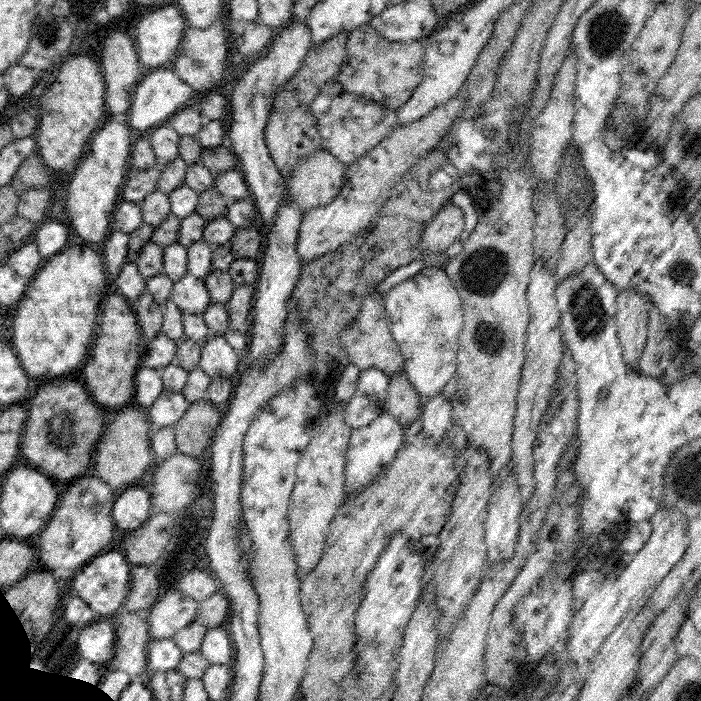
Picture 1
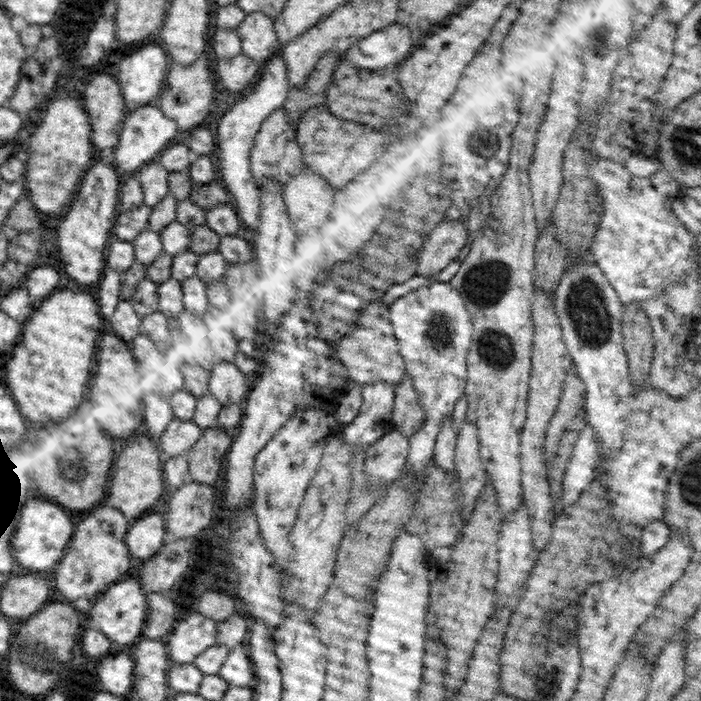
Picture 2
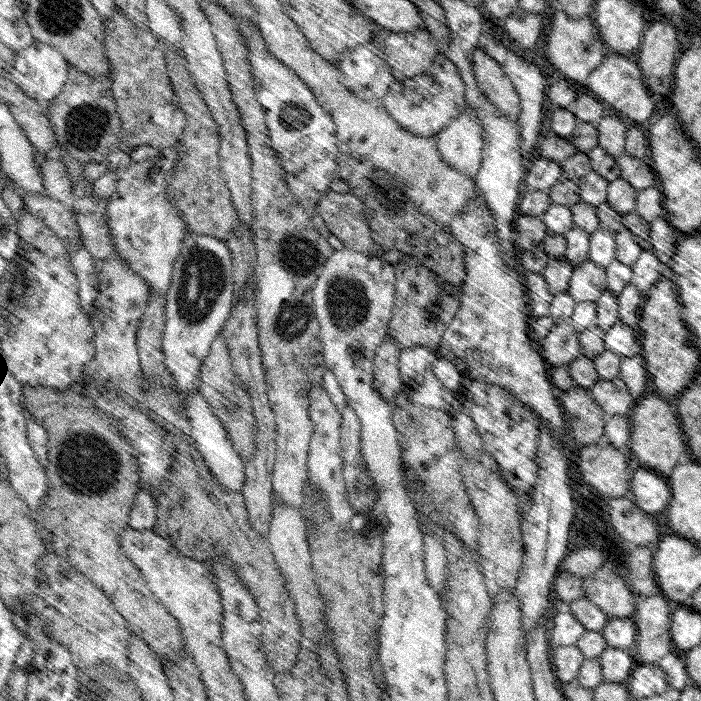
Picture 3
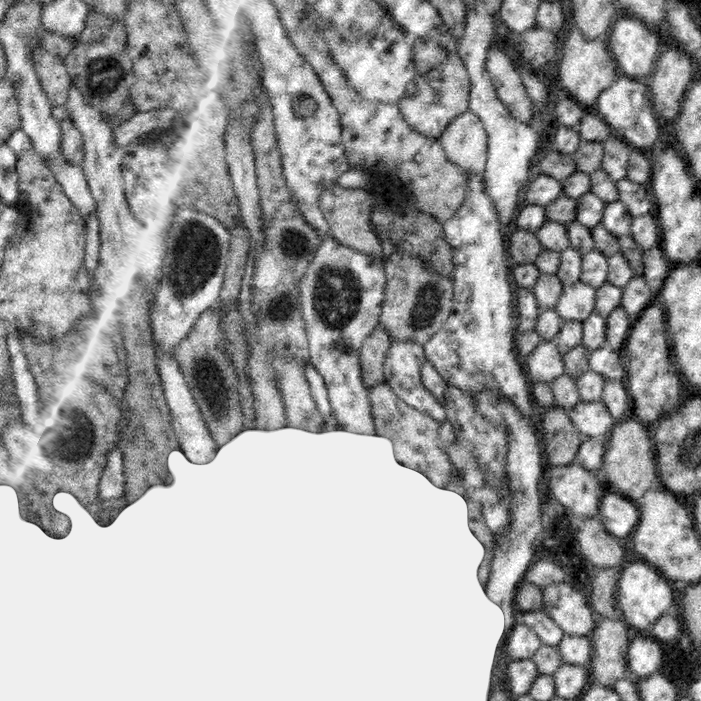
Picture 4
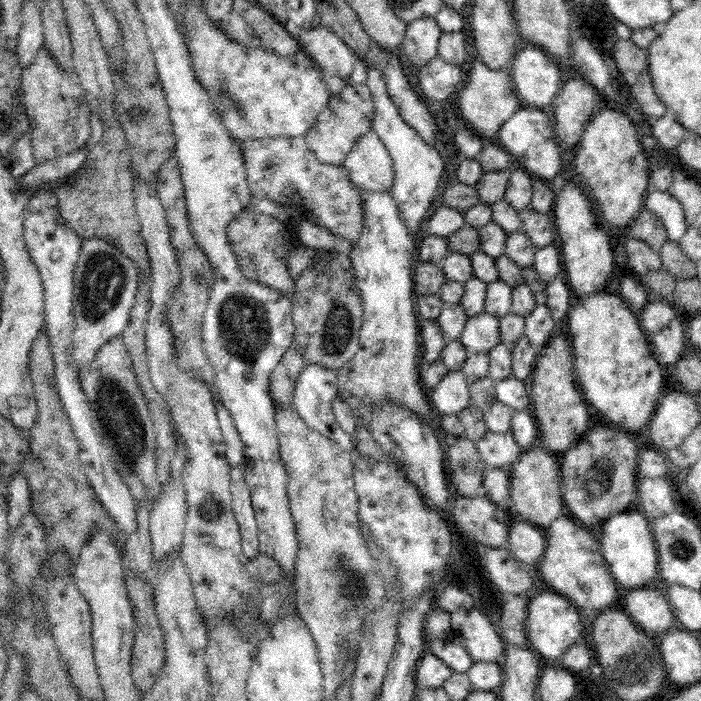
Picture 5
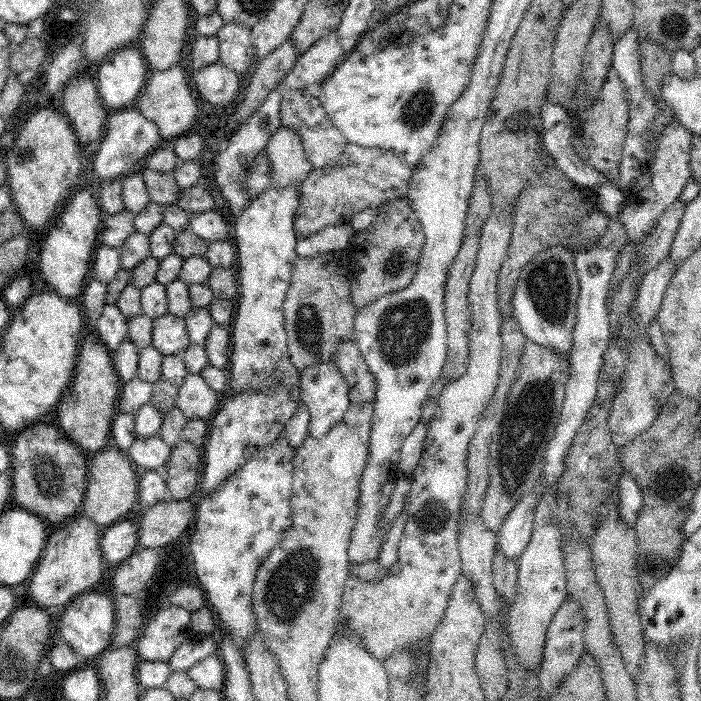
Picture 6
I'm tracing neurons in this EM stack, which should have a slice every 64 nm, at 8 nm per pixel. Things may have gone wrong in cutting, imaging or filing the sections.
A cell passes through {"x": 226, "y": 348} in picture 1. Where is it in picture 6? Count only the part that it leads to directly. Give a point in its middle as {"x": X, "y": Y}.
{"x": 196, "y": 399}

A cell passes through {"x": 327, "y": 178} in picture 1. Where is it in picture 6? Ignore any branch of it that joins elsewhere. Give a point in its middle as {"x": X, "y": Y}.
{"x": 290, "y": 164}

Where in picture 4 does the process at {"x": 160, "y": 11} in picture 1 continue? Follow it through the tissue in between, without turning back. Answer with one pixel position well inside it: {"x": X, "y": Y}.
{"x": 635, "y": 49}

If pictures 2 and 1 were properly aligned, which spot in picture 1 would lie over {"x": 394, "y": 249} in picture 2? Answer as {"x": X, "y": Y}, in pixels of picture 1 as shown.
{"x": 394, "y": 234}

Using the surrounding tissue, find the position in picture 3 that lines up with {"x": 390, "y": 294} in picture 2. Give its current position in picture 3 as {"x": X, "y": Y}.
{"x": 398, "y": 261}

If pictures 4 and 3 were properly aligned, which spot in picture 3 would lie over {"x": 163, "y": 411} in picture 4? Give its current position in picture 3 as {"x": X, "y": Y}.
{"x": 183, "y": 434}

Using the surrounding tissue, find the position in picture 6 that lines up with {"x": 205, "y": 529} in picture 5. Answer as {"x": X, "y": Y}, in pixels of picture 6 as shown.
{"x": 435, "y": 536}

